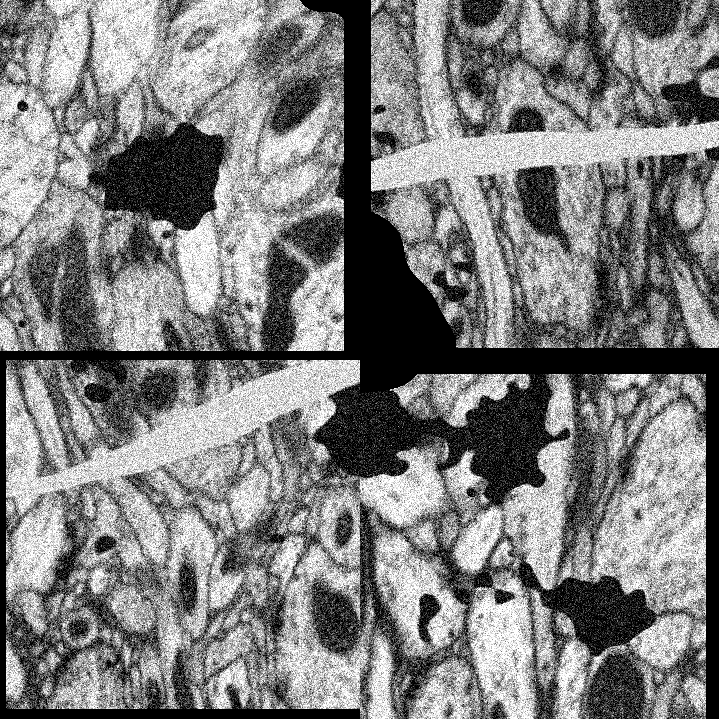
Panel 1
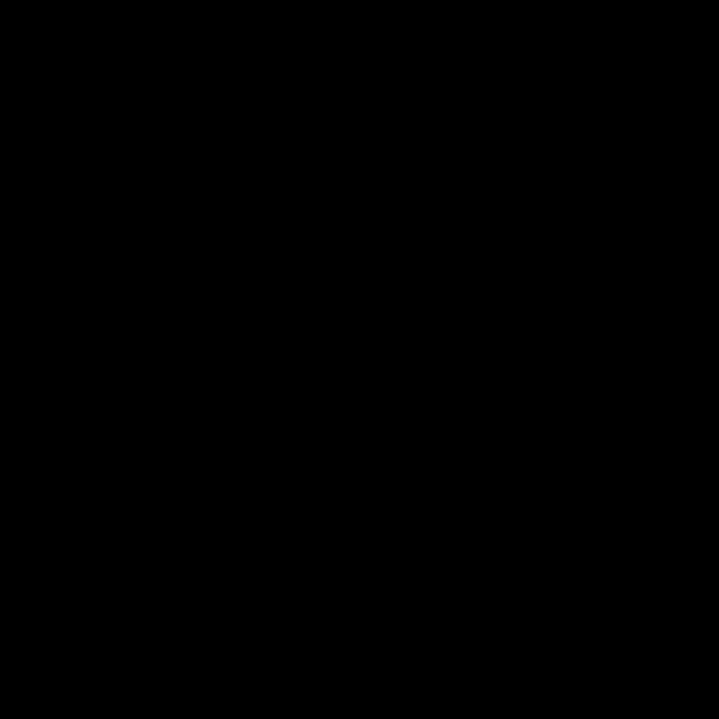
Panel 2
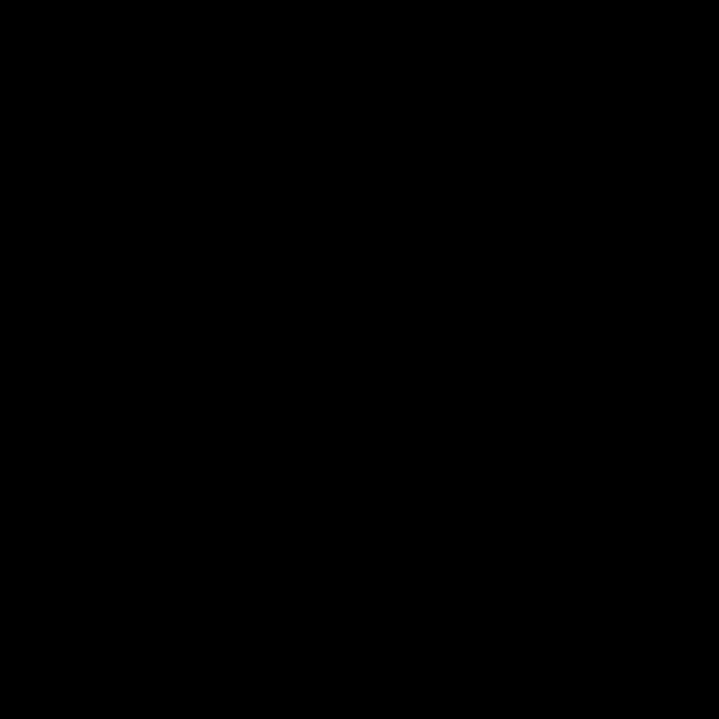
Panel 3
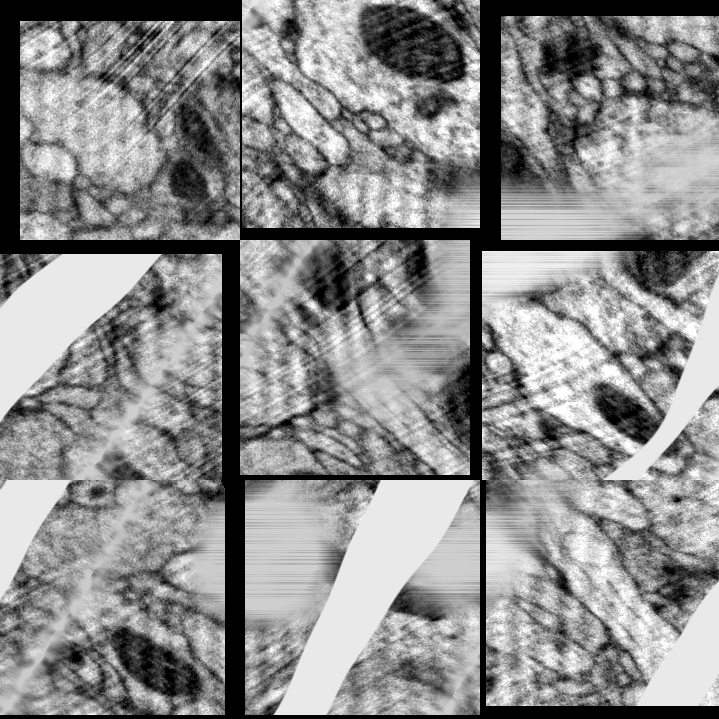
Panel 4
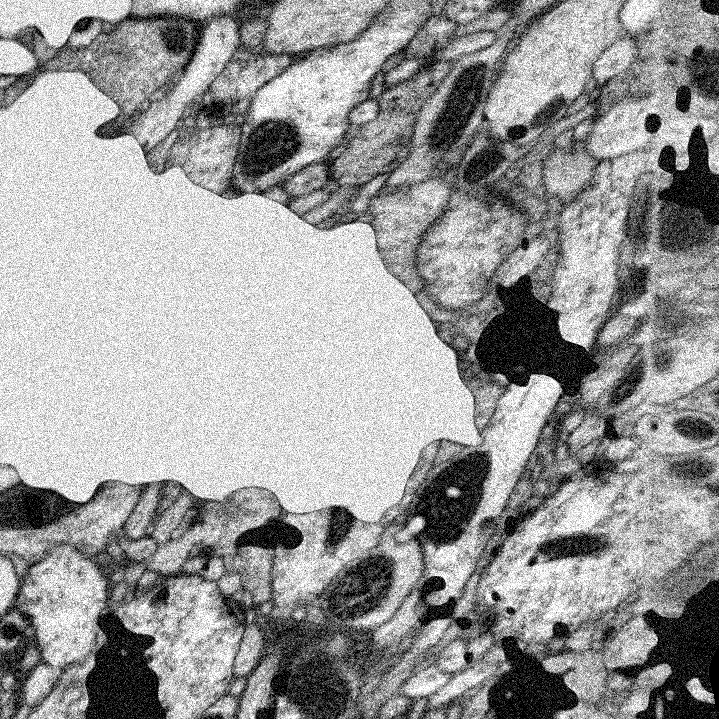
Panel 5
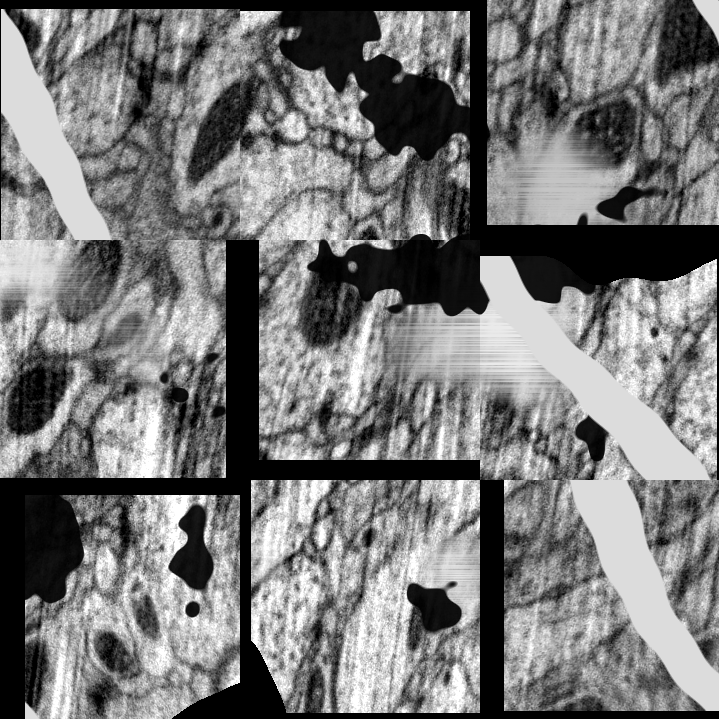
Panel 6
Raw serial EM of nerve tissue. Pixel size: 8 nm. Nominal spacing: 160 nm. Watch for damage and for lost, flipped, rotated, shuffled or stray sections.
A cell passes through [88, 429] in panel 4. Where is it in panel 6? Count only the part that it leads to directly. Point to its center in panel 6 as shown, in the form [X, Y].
[114, 189]

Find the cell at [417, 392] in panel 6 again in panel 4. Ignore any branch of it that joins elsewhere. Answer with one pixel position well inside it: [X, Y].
[313, 162]

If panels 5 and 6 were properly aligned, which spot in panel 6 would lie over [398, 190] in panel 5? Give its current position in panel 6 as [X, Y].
[699, 207]

